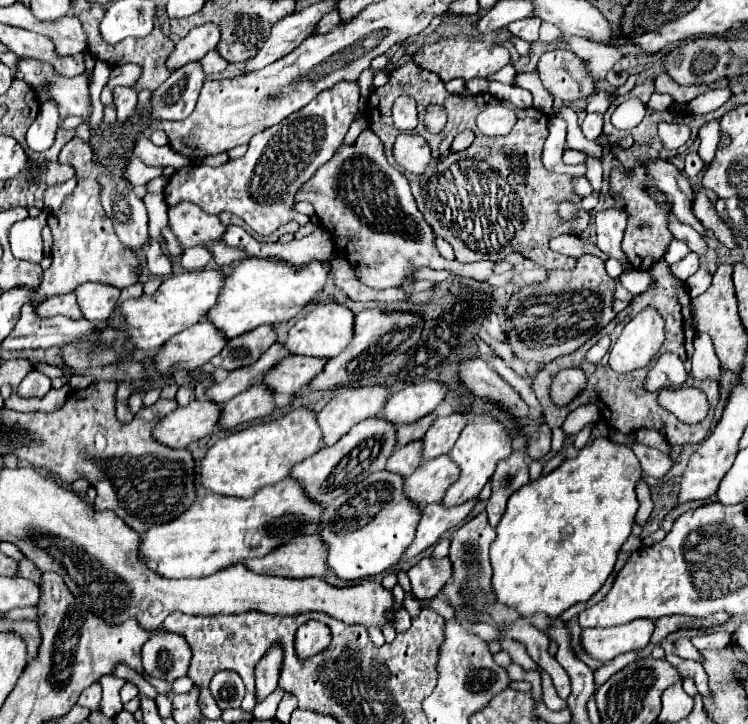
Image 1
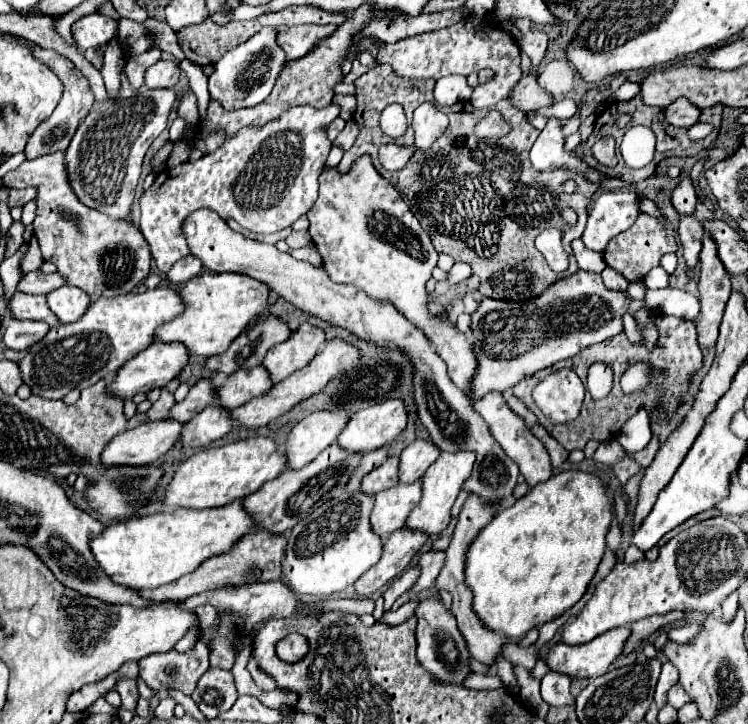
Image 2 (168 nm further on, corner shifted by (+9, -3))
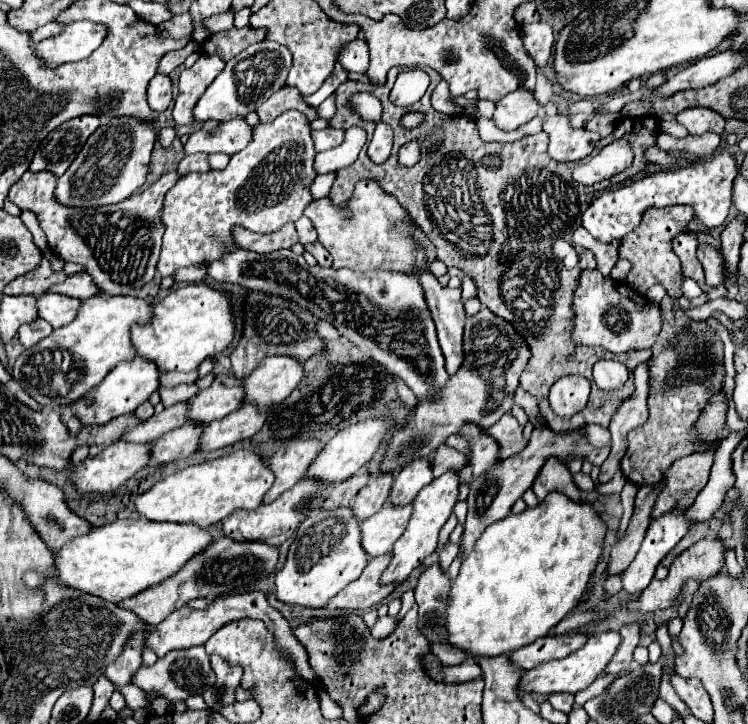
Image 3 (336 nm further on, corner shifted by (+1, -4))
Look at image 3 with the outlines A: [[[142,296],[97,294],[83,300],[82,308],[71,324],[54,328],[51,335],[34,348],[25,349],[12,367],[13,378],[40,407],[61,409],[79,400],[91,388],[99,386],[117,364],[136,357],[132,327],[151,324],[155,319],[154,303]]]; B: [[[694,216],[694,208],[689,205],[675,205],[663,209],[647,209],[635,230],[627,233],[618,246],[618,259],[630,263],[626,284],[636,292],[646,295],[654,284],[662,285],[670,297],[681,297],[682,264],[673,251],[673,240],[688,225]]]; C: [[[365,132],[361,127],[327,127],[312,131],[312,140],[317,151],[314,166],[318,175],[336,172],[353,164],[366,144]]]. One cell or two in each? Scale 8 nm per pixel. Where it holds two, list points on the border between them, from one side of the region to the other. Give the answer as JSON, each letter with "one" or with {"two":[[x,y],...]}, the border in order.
{"A":"one","B":"one","C":{"two":[[346,129],[339,145],[317,153]]}}

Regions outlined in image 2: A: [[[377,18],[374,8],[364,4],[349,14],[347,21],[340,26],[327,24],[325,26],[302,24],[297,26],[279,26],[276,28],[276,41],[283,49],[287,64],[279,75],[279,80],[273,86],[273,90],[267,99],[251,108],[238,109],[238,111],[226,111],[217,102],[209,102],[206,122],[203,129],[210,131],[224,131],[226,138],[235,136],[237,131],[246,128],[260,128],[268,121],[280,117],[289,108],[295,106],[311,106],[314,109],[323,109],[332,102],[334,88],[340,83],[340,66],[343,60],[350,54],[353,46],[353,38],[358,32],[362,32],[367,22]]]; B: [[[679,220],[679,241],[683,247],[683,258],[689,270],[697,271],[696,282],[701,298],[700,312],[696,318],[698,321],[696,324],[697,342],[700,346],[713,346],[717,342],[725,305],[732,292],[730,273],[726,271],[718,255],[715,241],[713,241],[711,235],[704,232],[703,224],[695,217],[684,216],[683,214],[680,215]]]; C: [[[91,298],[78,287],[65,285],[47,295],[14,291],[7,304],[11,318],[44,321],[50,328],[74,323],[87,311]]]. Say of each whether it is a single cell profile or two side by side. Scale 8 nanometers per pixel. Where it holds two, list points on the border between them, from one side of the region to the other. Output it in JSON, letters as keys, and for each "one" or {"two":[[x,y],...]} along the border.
{"A":{"two":[[338,26],[307,54],[287,62]]},"B":{"two":[[704,232],[701,238],[699,267],[697,271]]},"C":{"two":[[46,295],[46,305],[60,323]]}}

